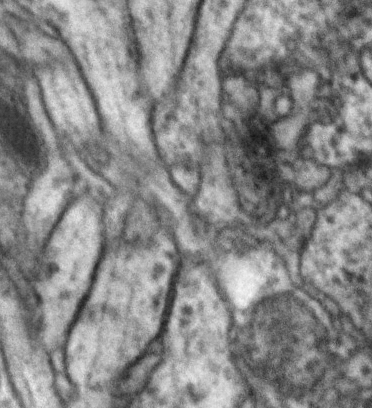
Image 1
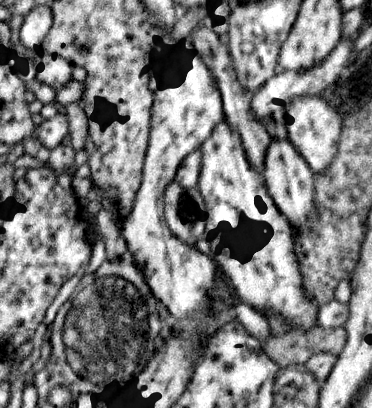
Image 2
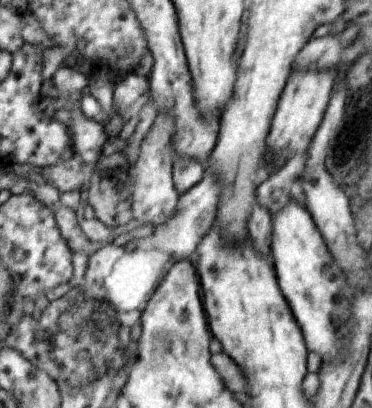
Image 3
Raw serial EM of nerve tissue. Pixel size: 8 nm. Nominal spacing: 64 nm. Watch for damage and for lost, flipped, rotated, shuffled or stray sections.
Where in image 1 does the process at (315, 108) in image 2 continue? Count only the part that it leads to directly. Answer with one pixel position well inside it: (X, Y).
(48, 195)

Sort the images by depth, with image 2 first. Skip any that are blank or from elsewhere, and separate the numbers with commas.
2, 1, 3

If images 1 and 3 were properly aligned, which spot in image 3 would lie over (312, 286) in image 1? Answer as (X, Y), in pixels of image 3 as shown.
(59, 286)

